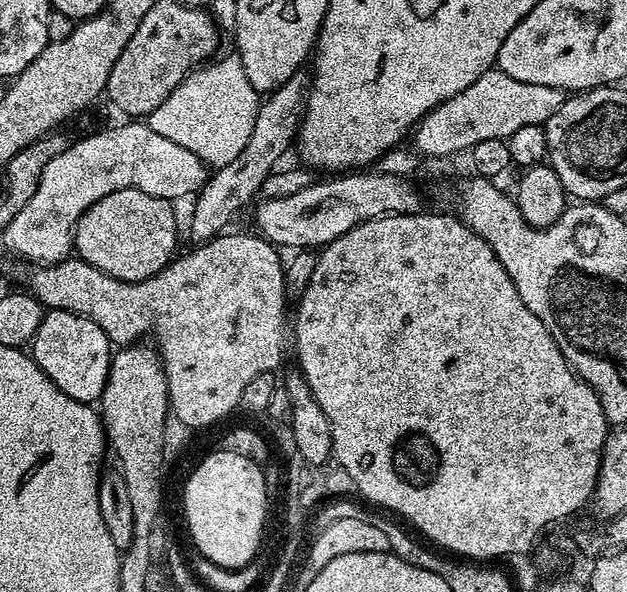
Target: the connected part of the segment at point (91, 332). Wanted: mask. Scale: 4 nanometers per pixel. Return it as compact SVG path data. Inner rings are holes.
M46 309L43 320L39 324L39 332L35 332L31 343L31 356L35 364L39 364L39 368L49 377L51 384L55 384L59 392L67 392L71 400L90 404L96 403L104 391L113 355L114 351L111 349L109 337L105 335L103 328L99 328L99 324L95 324L95 320L66 310Z

